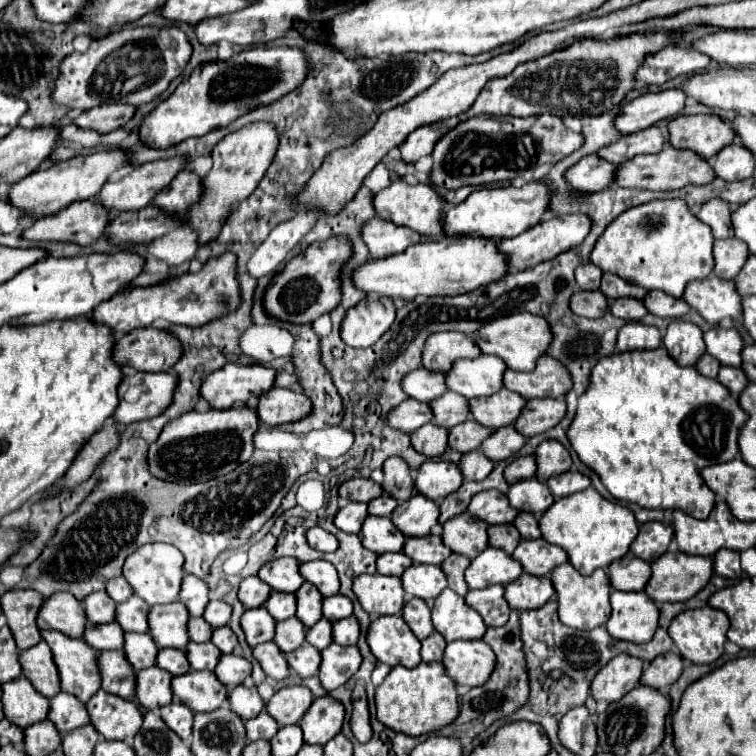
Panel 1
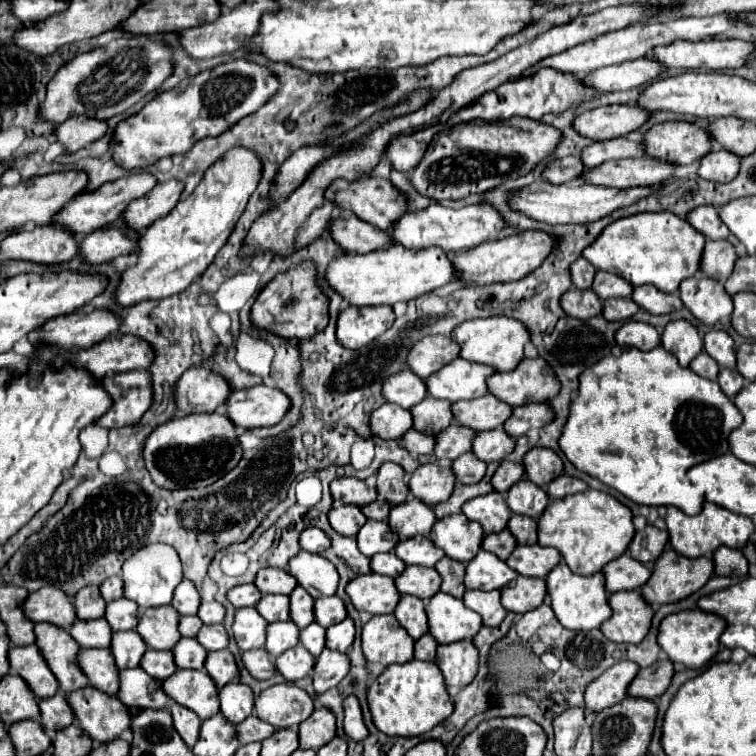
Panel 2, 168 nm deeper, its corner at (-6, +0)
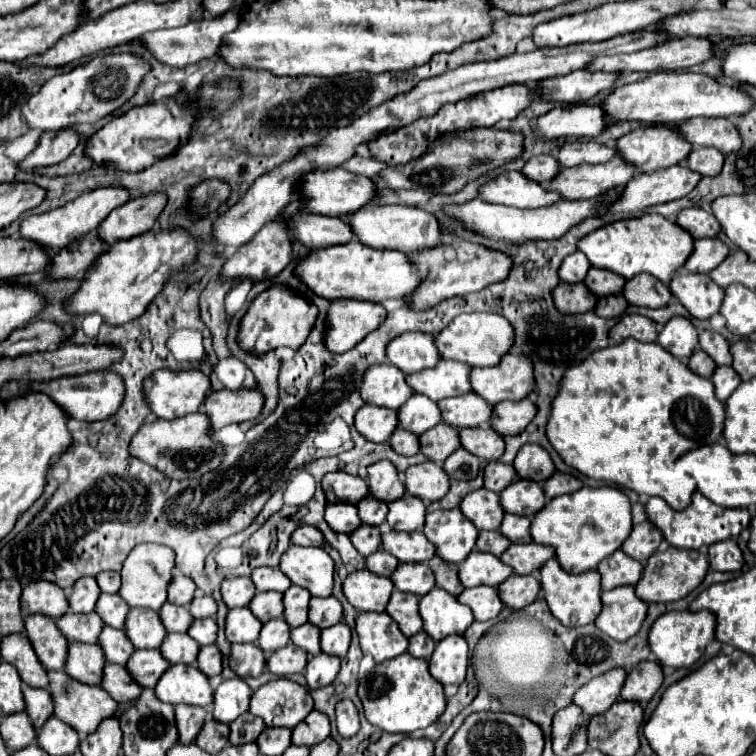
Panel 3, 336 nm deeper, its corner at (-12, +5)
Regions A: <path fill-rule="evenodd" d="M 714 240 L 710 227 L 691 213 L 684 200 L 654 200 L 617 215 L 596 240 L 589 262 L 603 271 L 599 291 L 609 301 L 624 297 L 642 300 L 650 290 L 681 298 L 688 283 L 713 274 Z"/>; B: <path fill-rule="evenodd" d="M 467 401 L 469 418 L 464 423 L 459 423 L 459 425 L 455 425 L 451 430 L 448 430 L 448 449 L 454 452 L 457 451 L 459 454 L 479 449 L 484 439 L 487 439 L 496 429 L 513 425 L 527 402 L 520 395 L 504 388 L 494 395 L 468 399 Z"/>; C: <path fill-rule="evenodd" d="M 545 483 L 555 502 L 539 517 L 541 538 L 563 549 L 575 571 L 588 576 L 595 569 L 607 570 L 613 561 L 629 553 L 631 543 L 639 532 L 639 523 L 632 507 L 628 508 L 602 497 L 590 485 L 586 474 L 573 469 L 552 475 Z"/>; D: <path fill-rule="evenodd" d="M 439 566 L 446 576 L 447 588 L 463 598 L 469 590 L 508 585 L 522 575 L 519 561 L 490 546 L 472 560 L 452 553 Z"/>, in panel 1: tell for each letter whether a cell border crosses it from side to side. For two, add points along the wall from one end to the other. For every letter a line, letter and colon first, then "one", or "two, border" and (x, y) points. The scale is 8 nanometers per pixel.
A: two, border (603, 272), (617, 274), (630, 283), (647, 290)
B: two, border (469, 418), (471, 417), (477, 422), (495, 429)
C: two, border (590, 486), (572, 493), (555, 499)
D: two, border (471, 560), (463, 571), (463, 579), (469, 589)

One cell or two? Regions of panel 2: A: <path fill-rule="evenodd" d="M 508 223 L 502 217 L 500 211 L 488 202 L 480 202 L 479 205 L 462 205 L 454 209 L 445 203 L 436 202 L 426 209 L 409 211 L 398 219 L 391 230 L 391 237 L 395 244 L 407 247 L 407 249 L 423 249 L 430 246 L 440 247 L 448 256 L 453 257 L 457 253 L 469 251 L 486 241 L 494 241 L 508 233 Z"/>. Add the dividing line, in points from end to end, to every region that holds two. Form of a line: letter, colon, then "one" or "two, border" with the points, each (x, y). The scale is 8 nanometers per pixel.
A: one

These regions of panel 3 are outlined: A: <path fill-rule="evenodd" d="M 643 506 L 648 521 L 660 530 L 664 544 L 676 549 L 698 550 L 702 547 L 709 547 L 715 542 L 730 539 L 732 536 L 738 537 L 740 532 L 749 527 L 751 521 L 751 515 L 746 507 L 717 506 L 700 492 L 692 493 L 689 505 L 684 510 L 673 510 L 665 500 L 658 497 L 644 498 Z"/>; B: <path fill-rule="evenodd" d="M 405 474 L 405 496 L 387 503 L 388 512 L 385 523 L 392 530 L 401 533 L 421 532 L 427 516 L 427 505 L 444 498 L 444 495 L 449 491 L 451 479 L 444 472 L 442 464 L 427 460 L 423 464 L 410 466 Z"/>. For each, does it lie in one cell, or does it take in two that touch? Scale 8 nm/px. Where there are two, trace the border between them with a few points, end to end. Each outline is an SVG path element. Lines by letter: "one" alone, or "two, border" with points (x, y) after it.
A: one
B: two, border (405, 493), (418, 497), (426, 505)

